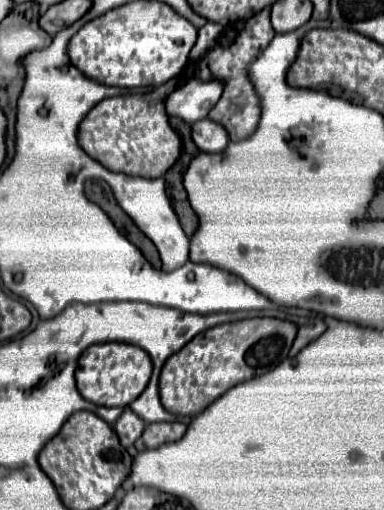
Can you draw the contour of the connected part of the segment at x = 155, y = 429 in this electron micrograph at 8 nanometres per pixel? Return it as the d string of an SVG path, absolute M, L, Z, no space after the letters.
M178 421L176 423L148 423L142 437L136 441L136 445L138 447L144 445L144 449L154 449L164 443L182 439L184 433L186 433L186 425Z

